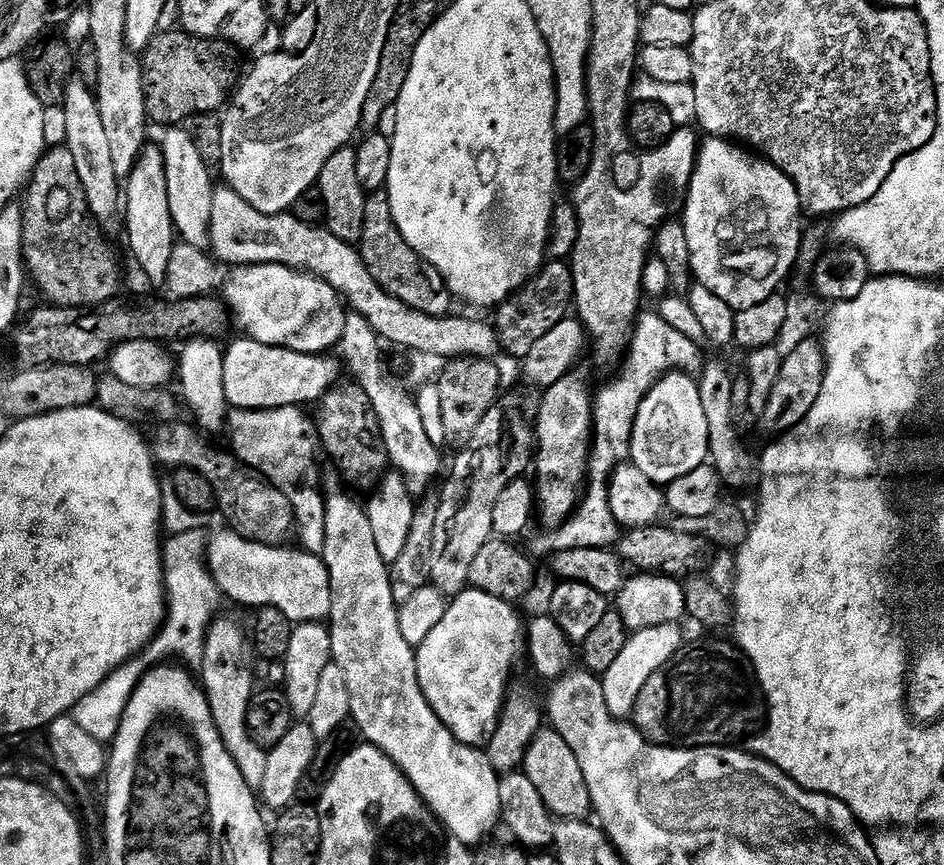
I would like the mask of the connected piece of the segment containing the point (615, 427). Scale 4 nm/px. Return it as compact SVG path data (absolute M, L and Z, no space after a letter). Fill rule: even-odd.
M606 384L599 387L599 392L593 397L592 445L589 449L589 461L586 465L590 488L586 500L577 507L573 515L564 524L548 530L548 533L536 536L529 540L526 548L527 555L534 560L549 559L562 551L578 548L605 548L611 547L619 537L620 527L611 520L608 487L612 472L617 463L624 462L631 453L632 426L636 415L632 413L636 394L628 392L632 384L620 384L614 392ZM604 521L604 522L600 522Z

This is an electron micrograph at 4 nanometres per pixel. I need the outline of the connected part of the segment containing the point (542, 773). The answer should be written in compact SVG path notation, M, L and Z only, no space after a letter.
M542 728L536 732L524 752L522 772L536 788L540 799L553 817L562 820L581 819L585 817L585 813L591 811L589 790L585 784L581 764L559 731Z

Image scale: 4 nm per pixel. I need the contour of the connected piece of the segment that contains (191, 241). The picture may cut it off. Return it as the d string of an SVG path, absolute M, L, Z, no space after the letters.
M167 127L161 134L162 142L158 147L163 154L164 173L166 174L167 201L170 207L175 231L181 235L181 241L196 249L205 251L211 243L209 220L212 217L213 198L212 178L202 158L195 140L183 127Z

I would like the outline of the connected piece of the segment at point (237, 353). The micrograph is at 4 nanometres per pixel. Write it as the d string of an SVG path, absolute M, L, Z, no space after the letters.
M239 337L223 353L223 394L233 409L262 411L284 406L307 406L337 383L341 365L323 355L295 352L266 346L257 340Z

